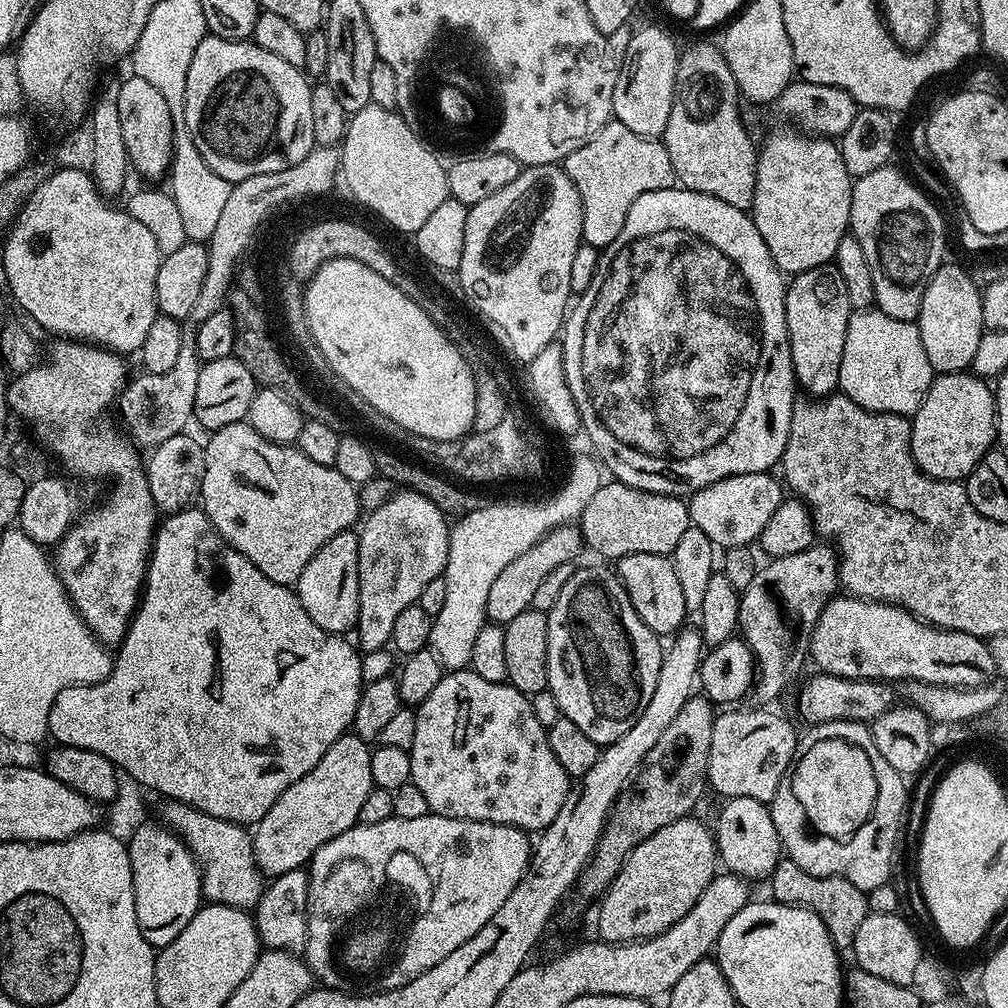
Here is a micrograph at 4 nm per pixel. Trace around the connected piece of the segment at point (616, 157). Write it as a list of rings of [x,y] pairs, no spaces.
[[[614,118],[604,124],[590,142],[571,152],[562,161],[562,167],[570,182],[574,182],[582,202],[582,241],[601,250],[618,238],[626,214],[630,214],[630,206],[634,206],[634,198],[677,183],[663,139],[634,134],[634,130]]]

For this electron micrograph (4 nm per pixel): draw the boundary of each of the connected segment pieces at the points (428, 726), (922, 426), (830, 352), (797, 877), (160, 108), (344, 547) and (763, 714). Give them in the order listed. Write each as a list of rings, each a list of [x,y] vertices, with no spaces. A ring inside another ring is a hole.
[[[452,670],[441,678],[438,686],[434,686],[430,698],[426,698],[426,702],[422,702],[415,709],[415,714],[414,742],[410,749],[410,774],[412,775],[410,783],[418,786],[418,790],[422,790],[422,794],[428,803],[429,813],[446,818],[458,818],[459,820],[505,824],[506,826],[521,828],[526,834],[540,834],[546,826],[550,826],[550,822],[561,810],[562,804],[568,796],[572,780],[562,769],[562,764],[558,761],[558,758],[555,757],[554,750],[551,749],[548,741],[547,731],[542,726],[542,722],[538,722],[538,718],[534,718],[532,701],[523,692],[507,682],[502,684],[486,682],[486,678],[478,678],[478,674],[471,670]]]
[[[968,370],[937,375],[911,422],[910,450],[921,472],[935,480],[967,481],[974,466],[978,466],[978,462],[982,462],[982,458],[993,451],[996,444],[996,394],[993,385]]]
[[[835,263],[814,266],[791,277],[784,293],[786,326],[792,365],[797,385],[809,397],[831,396],[839,389],[842,370],[842,350],[846,346],[846,326],[853,314],[852,303],[846,294],[846,282],[838,274]]]
[[[781,858],[778,861],[776,869],[771,874],[770,883],[772,883],[770,896],[777,904],[798,906],[818,914],[818,918],[822,918],[822,926],[826,926],[837,949],[851,949],[854,934],[858,934],[858,926],[862,926],[862,922],[868,917],[867,892],[854,886],[854,882],[846,882],[846,878],[841,876],[810,874],[806,870],[802,870],[802,866],[798,866],[798,862],[787,858]]]
[[[129,75],[128,80],[119,81],[118,118],[122,121],[122,139],[126,141],[129,165],[144,176],[156,180],[165,175],[172,166],[172,143],[174,122],[166,98],[162,98],[156,87],[137,76]]]
[[[349,530],[334,534],[302,570],[294,585],[296,597],[302,602],[306,614],[322,630],[348,634],[355,629],[358,618],[358,542],[359,535]]]
[[[752,706],[749,712],[732,711],[736,710],[717,715],[710,734],[708,784],[711,791],[713,788],[721,792],[724,798],[737,796],[770,802],[796,756],[798,732],[786,717],[760,706]]]

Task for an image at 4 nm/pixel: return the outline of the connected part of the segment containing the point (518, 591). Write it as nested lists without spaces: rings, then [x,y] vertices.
[[[571,523],[550,530],[533,548],[526,550],[526,554],[518,554],[518,558],[514,558],[510,566],[504,567],[498,578],[494,578],[494,586],[490,586],[490,598],[486,598],[488,620],[503,626],[518,618],[518,614],[532,607],[534,593],[538,591],[538,586],[542,586],[544,579],[553,570],[558,570],[558,566],[572,564],[580,548],[584,547],[585,543],[579,527]]]

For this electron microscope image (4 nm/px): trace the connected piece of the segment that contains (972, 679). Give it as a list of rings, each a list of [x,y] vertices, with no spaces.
[[[837,594],[832,597],[831,602],[824,607],[822,614],[818,618],[816,627],[810,633],[810,660],[817,664],[820,672],[829,672],[831,676],[841,676],[851,680],[878,680],[881,682],[903,682],[906,680],[917,680],[927,684],[937,684],[943,688],[981,688],[983,684],[989,683],[997,675],[996,663],[991,657],[989,645],[981,637],[965,632],[955,632],[945,628],[933,628],[932,625],[919,620],[912,612],[900,608],[896,604],[883,604],[880,600],[862,600],[859,596],[850,596],[847,594]]]

